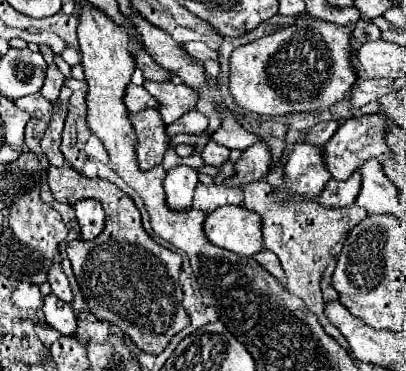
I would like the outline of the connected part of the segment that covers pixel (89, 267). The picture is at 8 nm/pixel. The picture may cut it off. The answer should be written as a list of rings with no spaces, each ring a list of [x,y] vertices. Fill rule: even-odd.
[[[50,167],[48,183],[56,201],[96,199],[106,211],[106,227],[96,239],[76,239],[66,247],[76,281],[90,311],[100,321],[120,327],[124,339],[130,339],[144,353],[160,355],[170,339],[190,325],[182,307],[182,289],[178,283],[182,257],[158,245],[146,233],[138,207],[114,183],[106,179],[88,179],[72,167]]]

